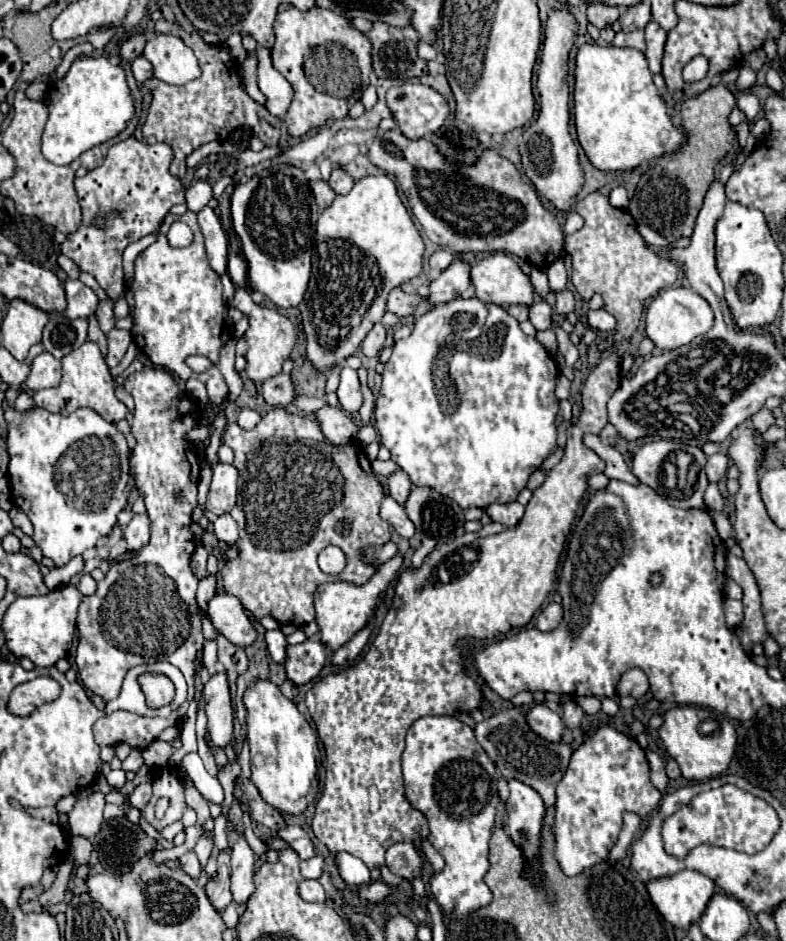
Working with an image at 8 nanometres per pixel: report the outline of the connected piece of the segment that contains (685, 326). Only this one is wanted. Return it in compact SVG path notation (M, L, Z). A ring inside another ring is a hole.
M671 287L663 289L651 301L645 321L647 321L647 337L655 343L655 347L669 351L681 345L689 345L697 335L707 333L713 327L713 309L691 287Z

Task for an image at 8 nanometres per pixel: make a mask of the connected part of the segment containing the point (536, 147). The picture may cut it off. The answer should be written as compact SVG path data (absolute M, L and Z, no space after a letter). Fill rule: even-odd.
M567 7L551 9L545 23L545 39L541 49L541 63L537 71L537 91L539 91L539 117L535 123L523 131L519 151L525 175L537 187L539 195L551 201L557 209L567 211L583 185L583 171L577 159L577 145L569 133L569 51L577 39L577 23Z

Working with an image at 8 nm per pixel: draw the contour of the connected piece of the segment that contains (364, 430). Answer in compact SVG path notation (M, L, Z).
M363 425L363 427L359 429L359 433L357 433L357 441L361 443L361 447L377 441L377 431L373 429L373 425Z

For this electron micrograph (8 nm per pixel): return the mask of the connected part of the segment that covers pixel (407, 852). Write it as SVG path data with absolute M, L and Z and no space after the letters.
M395 843L387 849L387 867L393 875L413 879L421 869L421 853L411 843Z

